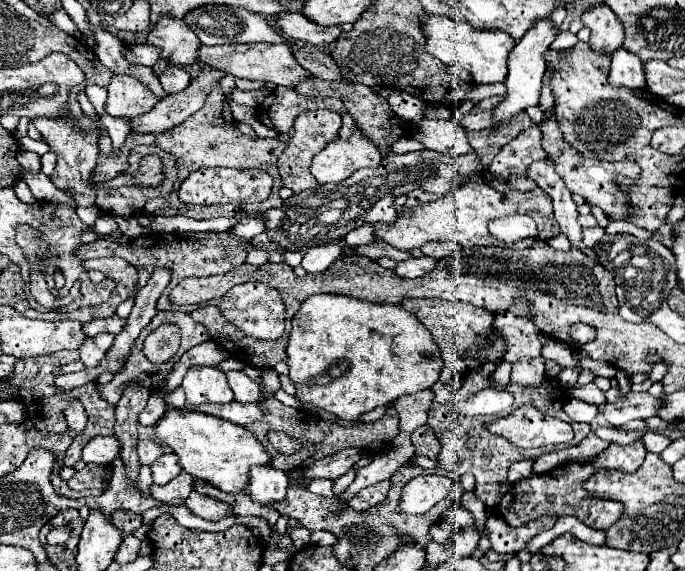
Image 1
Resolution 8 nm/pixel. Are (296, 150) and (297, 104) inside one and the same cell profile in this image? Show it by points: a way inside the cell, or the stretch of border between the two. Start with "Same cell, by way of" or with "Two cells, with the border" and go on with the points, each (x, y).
Two cells, with the border (293, 128), (295, 120), (305, 112), (331, 109), (342, 116)

